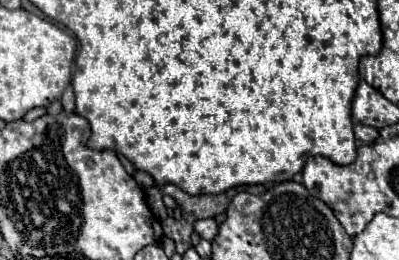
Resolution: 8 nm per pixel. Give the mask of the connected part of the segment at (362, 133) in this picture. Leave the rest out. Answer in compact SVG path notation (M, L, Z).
M356 123L356 125L354 125L354 133L356 133L356 145L358 145L358 147L378 139L378 129L376 129L376 127L362 125L362 123Z

